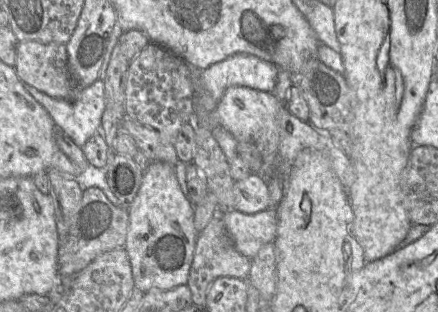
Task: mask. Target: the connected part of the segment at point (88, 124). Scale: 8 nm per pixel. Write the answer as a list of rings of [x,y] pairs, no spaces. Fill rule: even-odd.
[[[100,78],[90,86],[82,88],[71,100],[53,98],[30,84],[23,83],[23,85],[46,109],[56,127],[62,129],[81,148],[92,135],[100,131],[101,119],[105,110],[104,81]]]

